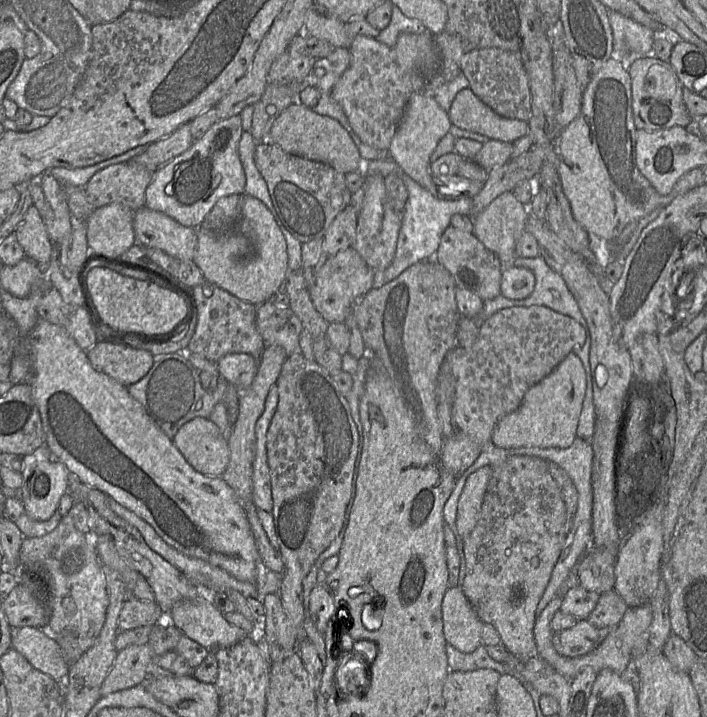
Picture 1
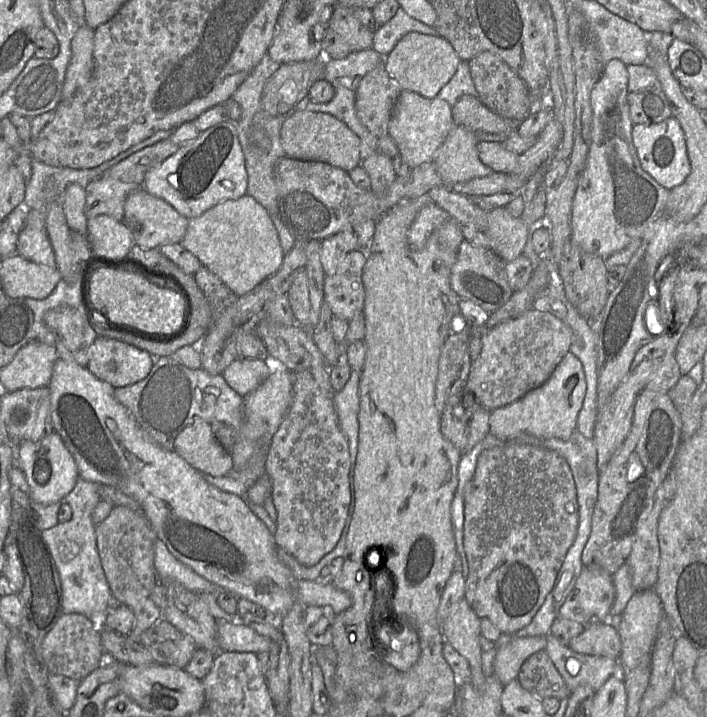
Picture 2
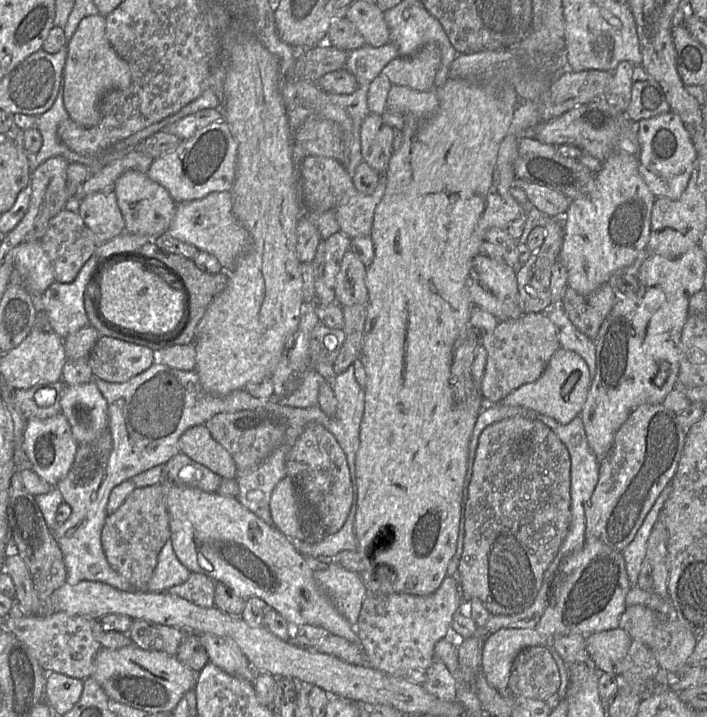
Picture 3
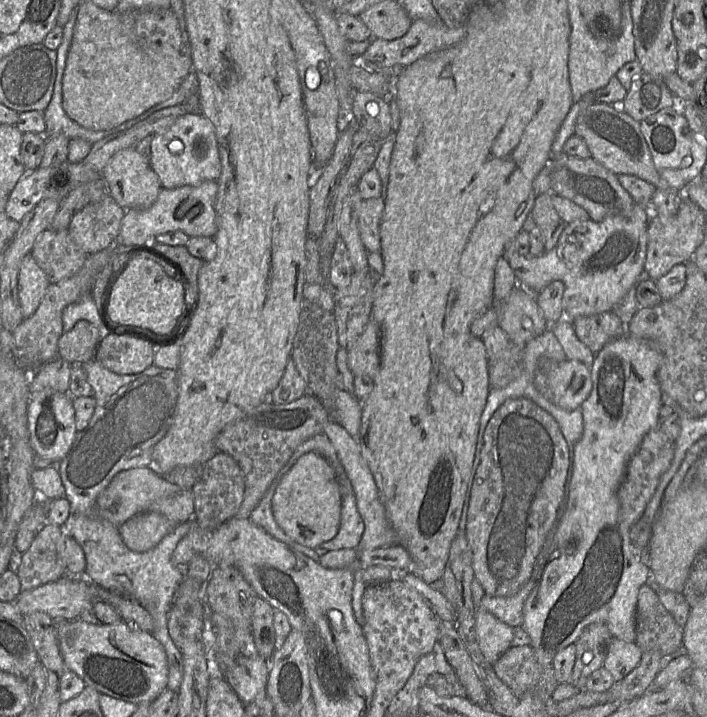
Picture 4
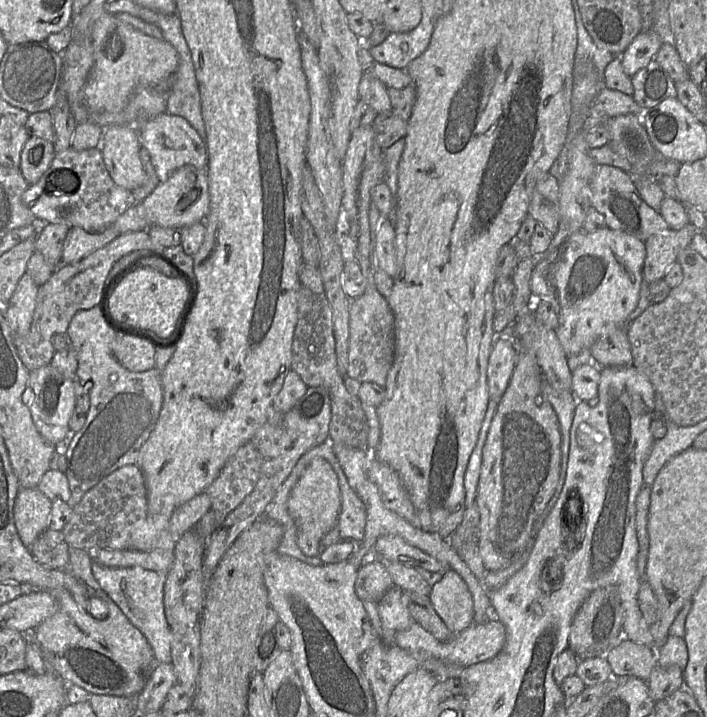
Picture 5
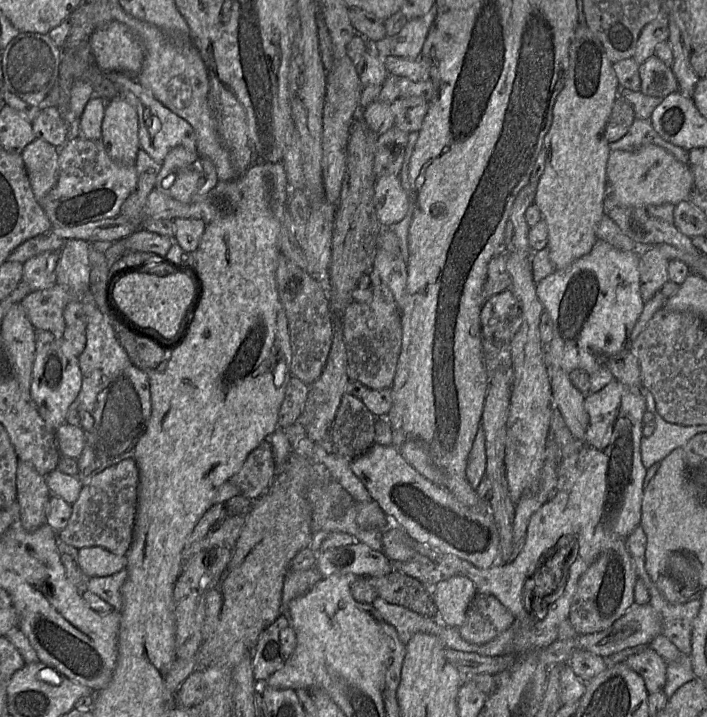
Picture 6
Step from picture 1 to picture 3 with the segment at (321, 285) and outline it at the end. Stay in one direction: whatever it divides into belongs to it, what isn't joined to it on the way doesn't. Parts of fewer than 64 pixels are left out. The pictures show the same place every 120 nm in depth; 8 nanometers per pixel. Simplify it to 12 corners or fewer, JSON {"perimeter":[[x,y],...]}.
{"perimeter":[[349,248],[333,287],[341,307],[366,304],[366,266]]}

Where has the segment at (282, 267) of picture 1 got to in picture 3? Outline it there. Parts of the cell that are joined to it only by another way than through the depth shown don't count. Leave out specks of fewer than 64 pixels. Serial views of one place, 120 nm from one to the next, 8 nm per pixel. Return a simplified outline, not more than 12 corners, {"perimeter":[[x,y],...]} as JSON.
{"perimeter":[[230,191],[177,203],[166,233],[230,272],[251,244]]}

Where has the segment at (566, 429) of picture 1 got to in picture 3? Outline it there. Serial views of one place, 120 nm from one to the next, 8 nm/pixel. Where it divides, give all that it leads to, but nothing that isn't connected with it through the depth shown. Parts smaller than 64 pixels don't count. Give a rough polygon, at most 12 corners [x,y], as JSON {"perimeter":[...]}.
{"perimeter":[[559,348],[536,381],[500,403],[568,424],[581,415],[591,377]]}

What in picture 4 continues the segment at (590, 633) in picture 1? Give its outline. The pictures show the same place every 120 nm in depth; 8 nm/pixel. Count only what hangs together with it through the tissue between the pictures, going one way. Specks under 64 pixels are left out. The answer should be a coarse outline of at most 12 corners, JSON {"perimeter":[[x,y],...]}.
{"perimeter":[[613,637],[602,666],[618,681],[639,665],[635,642]]}

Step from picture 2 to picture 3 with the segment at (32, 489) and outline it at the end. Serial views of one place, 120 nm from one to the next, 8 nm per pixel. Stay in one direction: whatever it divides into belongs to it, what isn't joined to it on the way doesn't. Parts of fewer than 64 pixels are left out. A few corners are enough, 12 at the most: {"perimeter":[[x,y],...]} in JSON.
{"perimeter":[[62,413],[27,420],[32,470],[56,487],[78,443]]}

